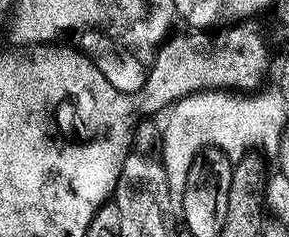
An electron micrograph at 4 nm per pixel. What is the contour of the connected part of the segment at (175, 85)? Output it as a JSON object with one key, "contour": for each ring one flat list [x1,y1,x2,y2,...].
{"contour":[[237,21,223,29,192,29,187,33,189,35,173,34,155,50,151,60,153,63,149,64,142,89,134,93,134,102,139,114,146,117,157,116,156,113,165,112,180,99,198,94,200,91,252,93,265,86,264,78,268,75,268,66,271,65,272,59,268,56,268,43,264,40,264,31,256,21]]}

